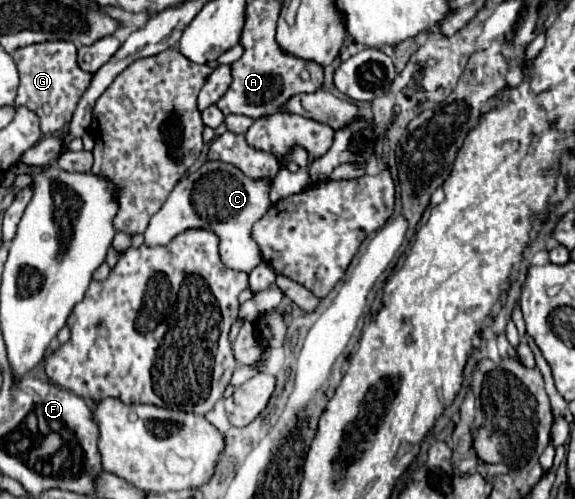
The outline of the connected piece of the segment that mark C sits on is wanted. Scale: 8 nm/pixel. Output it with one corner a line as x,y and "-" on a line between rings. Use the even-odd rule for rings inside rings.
208,160
196,172
186,174
182,180
178,180
164,206
150,218
150,224
144,232
144,244
168,244
174,236
186,230
206,228
220,240
218,248
224,266
240,272
252,272
262,262
262,254
256,242
250,238
250,230
254,222
258,222
272,206
268,192
270,180
254,180
234,164

